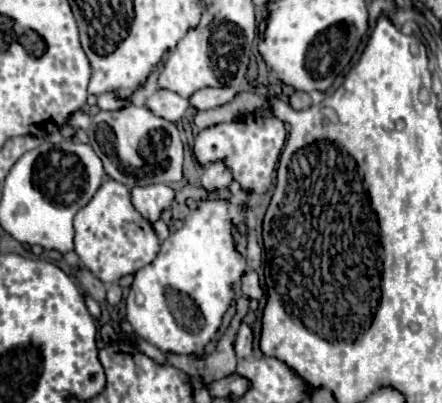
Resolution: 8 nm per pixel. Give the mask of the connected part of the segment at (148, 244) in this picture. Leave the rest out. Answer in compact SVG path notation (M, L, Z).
M108 177L96 197L92 197L92 201L74 217L74 229L74 251L80 257L80 263L88 271L100 271L98 279L102 283L116 283L130 271L142 269L154 261L160 249L152 223L140 217L140 213L132 207L128 187Z

